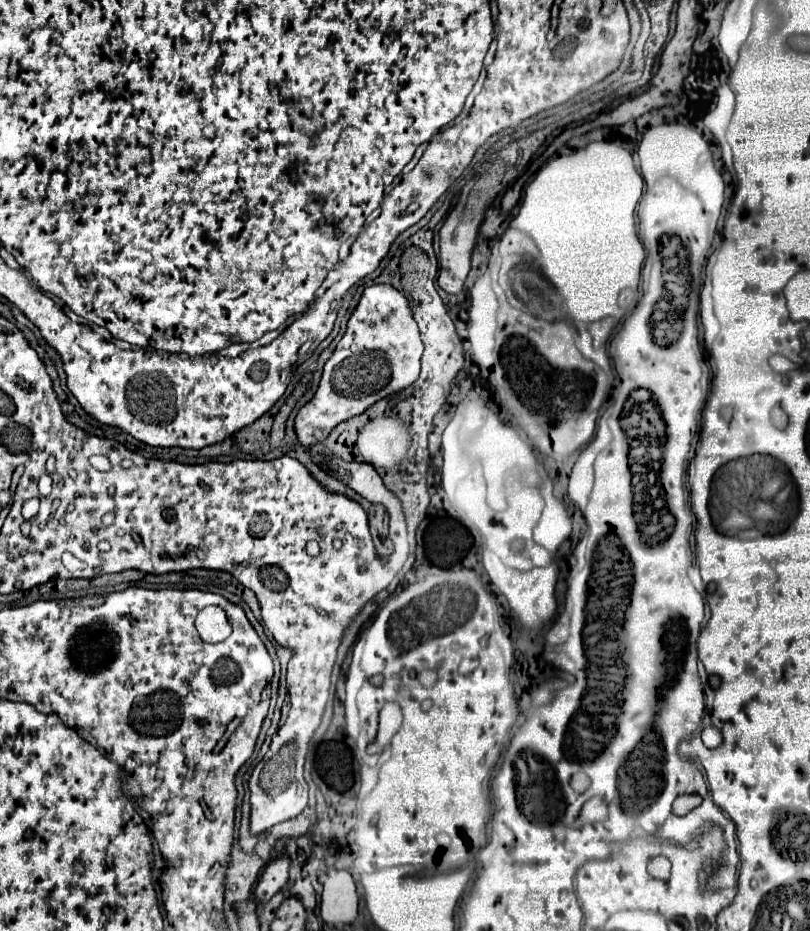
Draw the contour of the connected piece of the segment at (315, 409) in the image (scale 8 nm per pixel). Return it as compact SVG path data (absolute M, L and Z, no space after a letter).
M390 285L366 287L356 311L352 313L352 317L348 321L348 329L346 329L344 337L340 339L332 357L324 365L320 387L316 389L314 397L298 411L298 415L294 419L294 429L296 429L296 437L298 437L300 445L304 449L310 449L314 443L320 443L322 439L326 439L338 423L342 423L354 415L360 415L378 399L388 397L388 393L396 393L396 391L402 391L404 387L410 387L420 375L420 357L422 357L422 341L420 341L418 325L412 317L406 297Z

